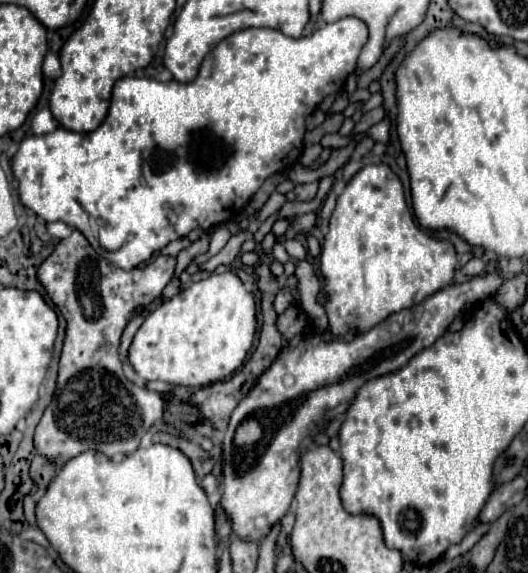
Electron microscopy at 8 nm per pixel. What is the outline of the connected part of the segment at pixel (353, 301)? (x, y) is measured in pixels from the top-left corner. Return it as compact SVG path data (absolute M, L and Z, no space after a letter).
M370 164L370 166L364 166L360 168L346 184L346 188L342 190L342 194L338 196L336 200L336 208L330 216L330 230L324 238L324 246L322 246L322 256L320 256L320 270L322 270L322 276L324 276L324 294L328 294L328 300L326 300L326 314L328 314L328 320L330 320L330 330L336 334L336 336L342 336L346 334L348 330L356 330L356 332L364 332L368 328L372 328L372 324L378 324L380 320L384 320L384 316L390 316L392 312L400 312L400 308L410 308L414 304L420 304L426 296L438 292L440 288L448 286L452 282L452 276L454 276L454 268L456 268L456 250L452 246L452 242L448 240L438 240L434 238L432 234L424 232L412 218L410 210L408 210L408 204L404 200L404 188L398 180L398 176L390 170L390 166L386 164Z

